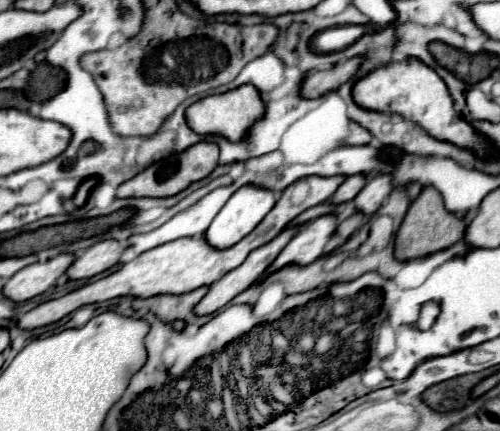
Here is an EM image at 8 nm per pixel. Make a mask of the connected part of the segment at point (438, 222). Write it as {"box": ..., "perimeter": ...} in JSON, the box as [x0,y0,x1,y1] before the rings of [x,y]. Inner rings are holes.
{"box":[401,186,467,258],"perimeter":[[[425,186],[421,190],[421,194],[409,206],[409,212],[407,212],[401,226],[415,226],[415,258],[423,258],[423,256],[435,254],[439,250],[445,250],[445,248],[453,246],[455,242],[463,240],[467,222],[459,214],[449,212],[445,208],[441,194],[433,186]]]}

